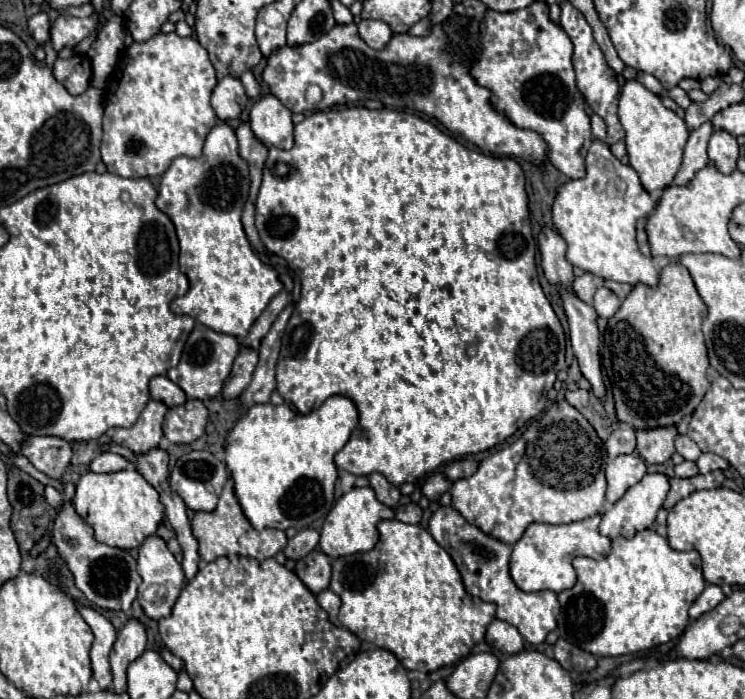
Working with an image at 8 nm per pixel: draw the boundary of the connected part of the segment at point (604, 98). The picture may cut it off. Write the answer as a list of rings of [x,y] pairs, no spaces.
[[[561,2],[561,20],[559,20],[559,24],[567,32],[567,36],[571,38],[571,42],[575,46],[575,50],[573,50],[573,68],[575,68],[575,74],[577,74],[577,88],[585,96],[585,102],[591,106],[591,110],[605,120],[605,126],[607,126],[607,140],[605,142],[611,146],[611,144],[625,138],[621,122],[617,118],[617,102],[619,102],[617,100],[617,92],[619,92],[617,76],[607,66],[605,56],[603,56],[599,44],[595,42],[593,30],[587,24],[585,16],[571,2]]]

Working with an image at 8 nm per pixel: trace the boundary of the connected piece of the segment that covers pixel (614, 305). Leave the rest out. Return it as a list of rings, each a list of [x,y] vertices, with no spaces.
[[[605,286],[597,288],[595,300],[593,300],[593,308],[597,310],[599,316],[611,318],[619,310],[619,306],[621,306],[621,300],[609,288],[605,288]]]

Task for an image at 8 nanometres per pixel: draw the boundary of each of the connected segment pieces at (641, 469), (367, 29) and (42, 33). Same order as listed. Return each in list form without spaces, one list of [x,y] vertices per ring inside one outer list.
[[[621,454],[611,460],[605,468],[607,478],[607,502],[617,502],[631,486],[635,486],[647,474],[647,466],[641,458],[631,454]]]
[[[361,20],[357,28],[359,28],[359,38],[375,50],[385,48],[389,38],[393,36],[391,28],[381,20]]]
[[[37,12],[33,14],[29,20],[27,20],[27,26],[29,26],[29,32],[33,36],[35,42],[39,44],[45,44],[49,40],[49,16],[47,12]]]

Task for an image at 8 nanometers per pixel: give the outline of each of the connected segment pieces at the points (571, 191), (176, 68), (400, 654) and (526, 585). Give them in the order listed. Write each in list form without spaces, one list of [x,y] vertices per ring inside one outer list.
[[[593,140],[587,154],[587,176],[559,188],[553,204],[553,222],[567,242],[567,260],[573,266],[605,280],[655,288],[659,272],[651,258],[639,252],[635,238],[637,220],[651,216],[653,210],[655,200],[641,186],[637,172],[631,166],[623,166],[605,142]]]
[[[171,32],[157,34],[147,42],[133,42],[105,90],[101,156],[107,170],[123,178],[153,178],[161,176],[177,156],[201,156],[205,136],[219,122],[209,104],[215,84],[215,68],[207,50],[195,38],[181,38]]]
[[[399,520],[377,524],[379,542],[371,552],[333,560],[333,578],[329,590],[341,598],[341,624],[363,642],[389,650],[407,670],[437,670],[455,664],[471,654],[471,648],[483,641],[489,622],[495,618],[495,604],[487,604],[465,592],[461,574],[451,556],[433,540],[423,526]]]
[[[601,514],[587,518],[587,520],[579,520],[579,522],[571,522],[571,524],[531,524],[521,540],[513,546],[511,552],[511,560],[509,560],[509,572],[511,572],[511,580],[517,584],[517,588],[521,588],[523,592],[539,592],[539,590],[551,590],[555,594],[569,590],[575,586],[577,582],[577,574],[575,568],[571,566],[573,558],[577,556],[587,556],[587,558],[595,558],[601,560],[609,554],[611,548],[611,540],[607,536],[601,536],[597,526],[601,522]]]

